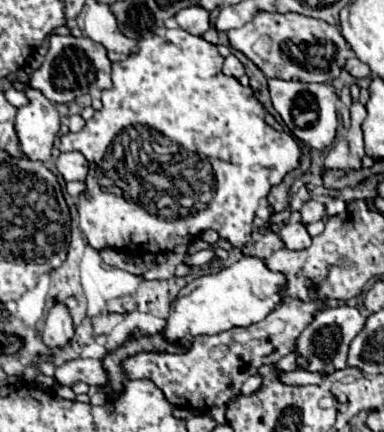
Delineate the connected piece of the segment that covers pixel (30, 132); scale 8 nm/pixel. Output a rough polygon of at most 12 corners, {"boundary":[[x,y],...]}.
{"boundary":[[30,85],[18,109],[16,135],[34,161],[52,157],[60,129],[56,105]]}

